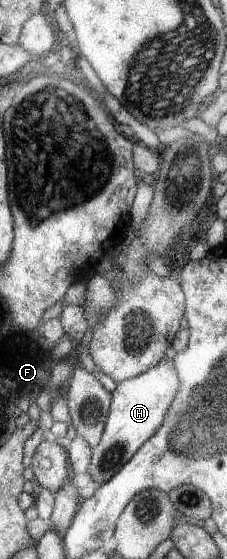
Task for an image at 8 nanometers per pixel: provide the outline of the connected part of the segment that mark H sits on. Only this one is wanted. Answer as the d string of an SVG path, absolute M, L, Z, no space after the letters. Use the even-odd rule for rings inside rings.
M163 359L145 372L116 383L101 440L91 449L86 470L91 480L99 485L109 481L138 452L138 448L162 425L178 386L178 373L171 359Z

